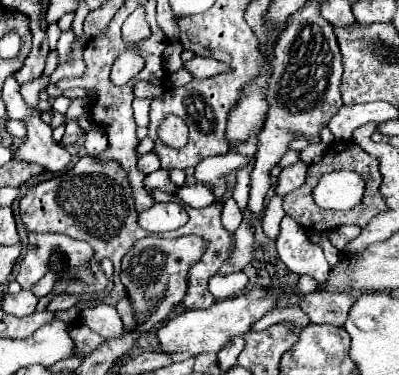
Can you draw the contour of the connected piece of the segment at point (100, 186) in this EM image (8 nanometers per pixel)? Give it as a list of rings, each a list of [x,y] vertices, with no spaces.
[[[83,156],[73,168],[57,174],[51,180],[39,182],[21,196],[19,200],[19,214],[27,230],[31,232],[59,232],[67,234],[75,240],[83,240],[95,248],[95,260],[111,258],[115,264],[115,282],[109,296],[105,296],[103,302],[113,306],[125,328],[131,332],[137,326],[135,310],[127,298],[125,286],[117,282],[119,266],[123,254],[139,240],[149,236],[147,230],[143,230],[137,224],[139,212],[135,210],[133,190],[127,182],[127,174],[119,170],[117,162],[99,162],[93,156]]]

